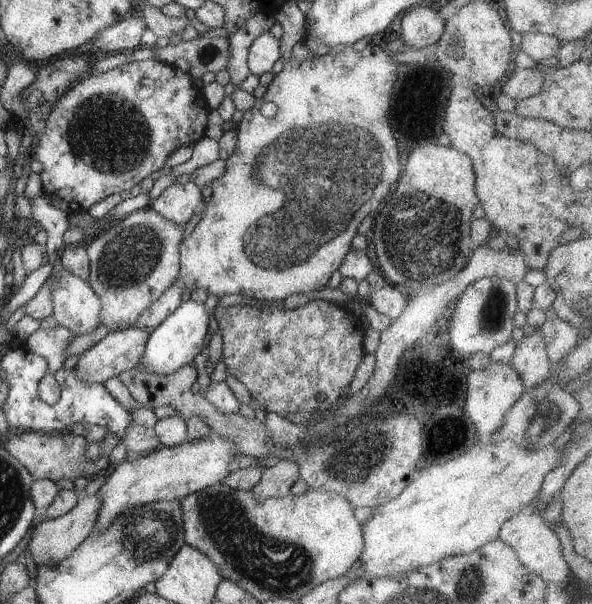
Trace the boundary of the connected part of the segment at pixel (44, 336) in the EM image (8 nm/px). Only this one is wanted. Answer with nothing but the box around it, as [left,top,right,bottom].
[25,326,75,373]

